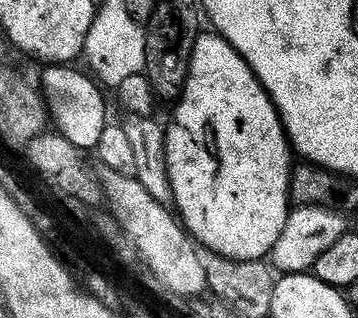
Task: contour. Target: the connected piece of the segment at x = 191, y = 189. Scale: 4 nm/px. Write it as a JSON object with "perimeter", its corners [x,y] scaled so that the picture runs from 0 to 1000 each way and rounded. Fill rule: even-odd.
{"perimeter":[[[592,94],[573,97],[553,110],[545,145],[534,157],[534,195],[522,220],[522,245],[514,264],[506,267],[503,302],[494,305],[480,330],[480,340],[486,336],[483,381],[458,393],[461,519],[472,550],[478,642],[517,726],[564,783],[615,805],[631,805],[648,818],[723,818],[749,808],[760,796],[768,774],[768,748],[779,748],[779,723],[791,723],[791,698],[807,679],[813,651],[807,626],[807,531],[813,525],[807,440],[796,431],[796,399],[785,393],[771,333],[743,296],[740,274],[723,258],[723,245],[701,220],[701,208],[690,208],[684,186],[623,116]]]}

